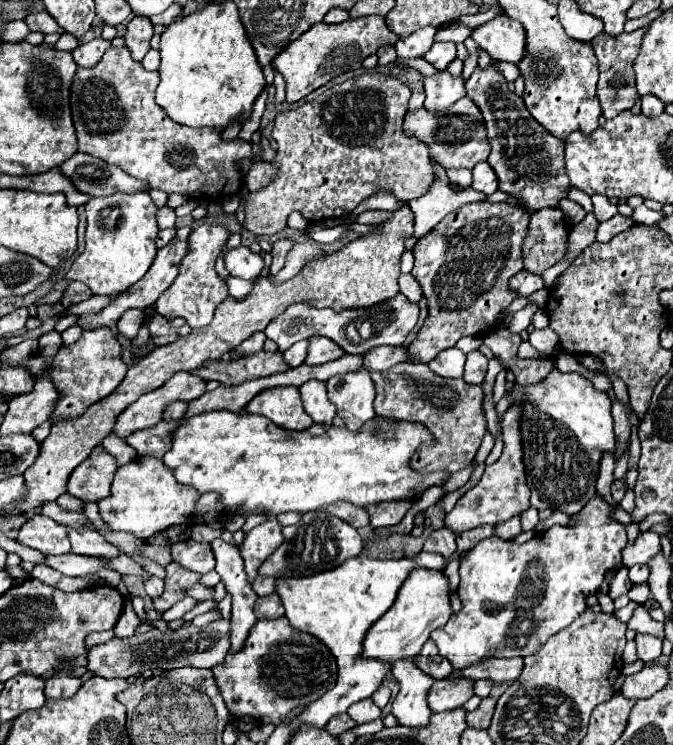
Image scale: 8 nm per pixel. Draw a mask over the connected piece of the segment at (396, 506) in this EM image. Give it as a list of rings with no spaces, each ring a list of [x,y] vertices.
[[[388,501],[388,503],[372,503],[372,507],[364,507],[364,511],[370,517],[370,525],[374,529],[378,527],[390,527],[390,525],[398,525],[406,511],[412,507],[414,501]]]

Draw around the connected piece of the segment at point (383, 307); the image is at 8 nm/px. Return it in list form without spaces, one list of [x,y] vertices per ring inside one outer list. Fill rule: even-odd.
[[[398,293],[394,299],[388,299],[368,309],[346,309],[340,313],[332,309],[308,307],[308,303],[294,303],[266,327],[266,337],[276,341],[280,351],[286,351],[292,343],[300,339],[328,337],[336,341],[336,345],[340,345],[346,353],[362,355],[372,347],[402,345],[406,335],[414,329],[416,321],[418,321],[418,305],[410,303],[402,293]]]

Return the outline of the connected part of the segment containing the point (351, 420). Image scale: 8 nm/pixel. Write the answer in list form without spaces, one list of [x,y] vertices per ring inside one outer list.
[[[360,369],[344,375],[334,375],[326,381],[328,397],[338,407],[338,415],[344,419],[348,431],[358,431],[376,413],[372,409],[374,383],[370,373]]]

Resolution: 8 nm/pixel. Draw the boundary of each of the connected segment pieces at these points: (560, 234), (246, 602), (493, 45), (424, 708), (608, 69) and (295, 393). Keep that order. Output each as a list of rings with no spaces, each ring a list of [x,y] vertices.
[[[540,209],[532,213],[530,233],[524,241],[524,265],[530,273],[544,273],[550,265],[560,261],[568,249],[568,231],[564,229],[562,211]]]
[[[214,539],[212,551],[216,555],[216,573],[220,575],[222,583],[226,585],[226,591],[232,595],[232,649],[230,653],[236,653],[244,647],[244,641],[256,623],[254,617],[254,603],[258,595],[252,591],[246,571],[244,571],[244,561],[240,557],[238,547],[224,543],[222,539]]]
[[[500,15],[490,23],[476,27],[472,39],[496,61],[518,65],[520,59],[524,59],[524,27],[508,15]]]
[[[406,659],[406,661],[398,661],[392,665],[392,675],[396,677],[396,681],[400,683],[400,693],[396,695],[394,703],[392,703],[392,715],[396,717],[398,725],[404,725],[404,727],[426,727],[428,725],[428,719],[430,719],[430,709],[428,709],[428,703],[426,703],[426,697],[428,697],[428,687],[432,685],[432,677],[422,673],[416,665],[414,665],[414,659]]]
[[[648,25],[642,29],[636,29],[632,33],[622,33],[618,37],[610,37],[608,33],[600,33],[590,41],[594,55],[598,57],[598,65],[600,65],[600,81],[598,81],[596,95],[602,105],[602,115],[606,119],[616,117],[620,111],[632,109],[636,105],[636,101],[640,99],[640,95],[636,93],[636,73],[632,69],[632,63],[640,51],[640,43],[642,43],[646,29],[648,29]]]
[[[298,387],[266,389],[260,395],[256,395],[246,405],[246,409],[248,409],[248,413],[268,417],[274,425],[280,425],[282,429],[304,431],[314,423],[302,407]]]

